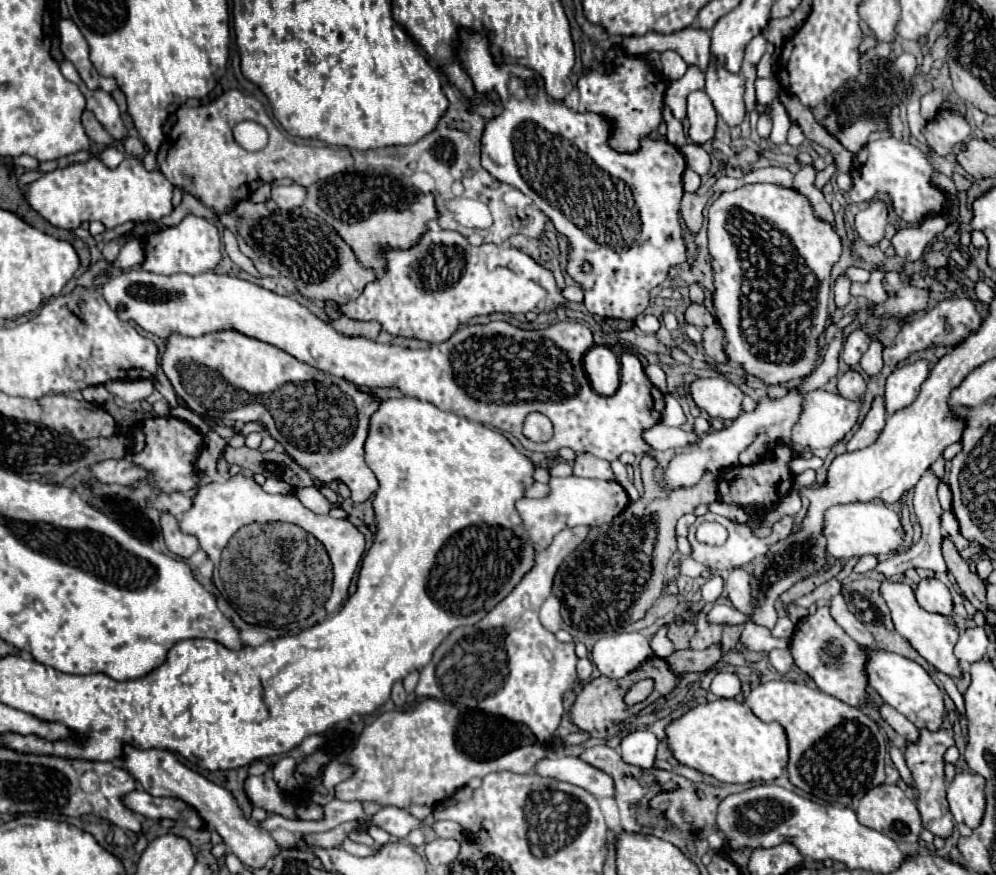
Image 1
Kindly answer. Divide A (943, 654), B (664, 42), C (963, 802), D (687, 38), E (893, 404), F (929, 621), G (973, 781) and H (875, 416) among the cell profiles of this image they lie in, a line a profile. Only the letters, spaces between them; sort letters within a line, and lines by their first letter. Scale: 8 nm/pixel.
A F
B D
C G
E
H

